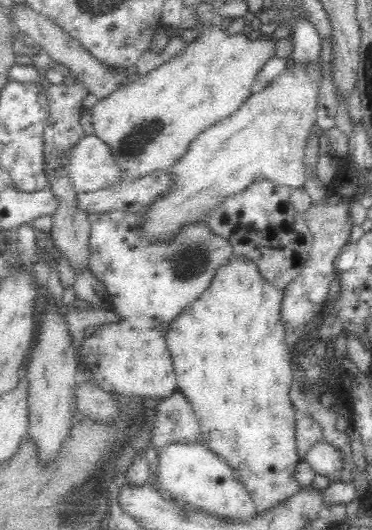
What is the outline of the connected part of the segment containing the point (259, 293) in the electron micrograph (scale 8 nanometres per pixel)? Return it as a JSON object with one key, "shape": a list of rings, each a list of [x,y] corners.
{"shape":[[[236,258],[233,263],[228,264],[222,268],[222,271],[218,272],[218,276],[214,278],[209,291],[192,307],[185,310],[169,333],[169,344],[177,373],[178,392],[184,394],[192,406],[201,428],[202,442],[216,456],[225,460],[226,464],[229,464],[239,476],[239,480],[246,485],[258,513],[276,506],[302,487],[297,482],[297,467],[303,461],[302,456],[300,456],[300,449],[298,449],[298,429],[296,429],[300,413],[290,397],[290,388],[293,382],[293,352],[290,348],[292,335],[288,323],[282,321],[283,300],[284,289],[277,289],[273,284],[267,283],[259,275],[255,264],[242,262]]]}

